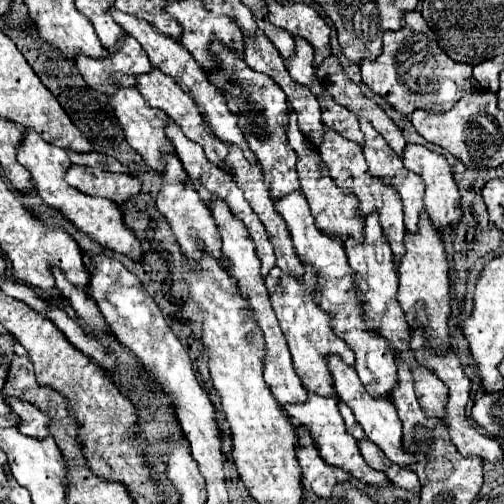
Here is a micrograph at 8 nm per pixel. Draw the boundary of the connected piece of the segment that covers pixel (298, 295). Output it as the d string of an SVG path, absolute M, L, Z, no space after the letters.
M303 264L305 274L303 276L291 276L281 272L281 268L273 268L269 272L269 276L265 278L273 308L277 312L279 324L283 328L283 334L287 338L289 344L289 352L293 356L293 366L303 382L305 388L313 390L313 392L321 392L325 394L335 394L333 390L333 382L325 364L325 356L327 354L339 354L347 364L353 366L355 356L353 350L345 344L345 340L341 340L333 330L331 330L331 316L329 312L325 312L317 302L315 302L315 294L317 294L317 272L313 272L311 264Z

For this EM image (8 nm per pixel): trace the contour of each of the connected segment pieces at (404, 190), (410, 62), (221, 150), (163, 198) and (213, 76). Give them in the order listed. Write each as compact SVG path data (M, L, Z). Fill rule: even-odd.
M359 120L361 124L361 132L365 136L365 142L361 144L363 148L363 154L365 154L365 160L369 164L369 172L373 176L379 176L383 180L387 180L389 184L393 184L397 188L397 192L401 194L401 200L403 200L403 210L405 210L405 228L409 232L417 232L417 222L419 222L419 214L423 210L423 180L409 172L405 166L403 166L403 160L389 148L389 144L385 144L385 140L381 140L381 136L377 136L377 130L369 124L369 120Z
M419 10L405 12L405 26L397 32L385 32L383 50L377 60L361 62L363 82L377 94L381 94L401 114L411 114L417 108L431 112L451 110L465 92L479 92L481 86L473 80L471 64L451 60L435 42L435 34L429 32Z
M151 68L151 72L137 76L137 90L145 96L145 100L147 100L153 108L163 110L173 122L177 122L189 140L201 144L203 150L205 150L205 156L207 156L215 166L227 170L227 166L225 166L225 162L223 162L225 156L227 156L227 152L229 152L227 146L225 146L221 140L217 140L217 136L213 136L211 128L205 124L203 116L199 114L199 110L197 110L197 106L195 106L193 98L191 98L189 94L185 94L185 92L177 86L175 80L171 80L169 76L165 76L159 68Z
M165 154L165 170L163 170L163 184L157 194L157 210L169 222L169 226L187 258L197 260L201 256L201 252L209 252L217 260L221 260L221 236L211 218L211 212L209 212L209 208L205 208L205 204L201 204L197 190L193 188L193 184L189 184L189 176L185 174L181 160L175 154ZM195 238L199 238L203 244L201 246L195 244Z
M213 48L213 56L217 56L217 68L215 72L207 72L207 78L211 84L215 84L219 90L223 90L229 110L237 114L239 118L239 128L251 148L251 152L257 156L263 174L265 174L265 184L269 188L271 198L281 198L293 190L299 190L299 180L297 180L297 170L295 170L295 152L287 144L287 100L285 92L281 92L281 86L261 74L253 72L245 60L231 48Z

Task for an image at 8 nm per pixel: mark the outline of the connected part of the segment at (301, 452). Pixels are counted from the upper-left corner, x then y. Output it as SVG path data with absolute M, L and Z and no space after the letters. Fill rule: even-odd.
M305 426L297 428L297 460L303 470L303 486L313 490L317 496L329 498L335 484L349 480L349 472L325 464L313 444L313 438Z

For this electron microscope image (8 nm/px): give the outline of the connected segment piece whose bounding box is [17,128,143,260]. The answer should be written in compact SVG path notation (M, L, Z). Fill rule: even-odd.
M25 130L21 144L17 144L17 160L31 172L33 184L37 186L41 198L45 200L47 206L59 210L65 218L69 218L79 230L83 230L85 234L89 234L93 240L97 240L101 246L127 254L135 260L141 260L141 246L137 242L137 238L133 236L131 230L125 228L123 220L121 220L121 212L117 208L115 202L107 200L107 198L97 198L97 196L89 196L73 186L69 186L63 178L69 162L69 156L65 150L61 150L59 146L53 146L49 142L45 142L41 136L37 136L37 132L33 130Z

